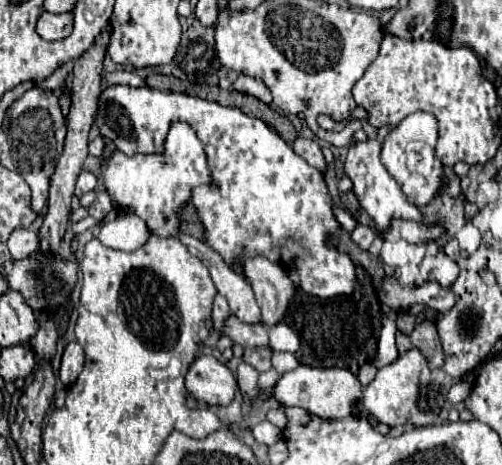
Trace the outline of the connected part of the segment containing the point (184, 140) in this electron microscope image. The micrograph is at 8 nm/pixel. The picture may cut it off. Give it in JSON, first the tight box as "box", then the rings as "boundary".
{"box":[103,123,211,237],"boundary":[[[173,123],[165,139],[165,151],[161,155],[135,155],[127,157],[115,151],[103,167],[103,181],[111,201],[119,207],[127,207],[129,213],[139,215],[159,237],[177,237],[179,233],[179,211],[191,197],[191,189],[211,181],[207,167],[207,155],[199,143],[195,131],[187,123]]]}

